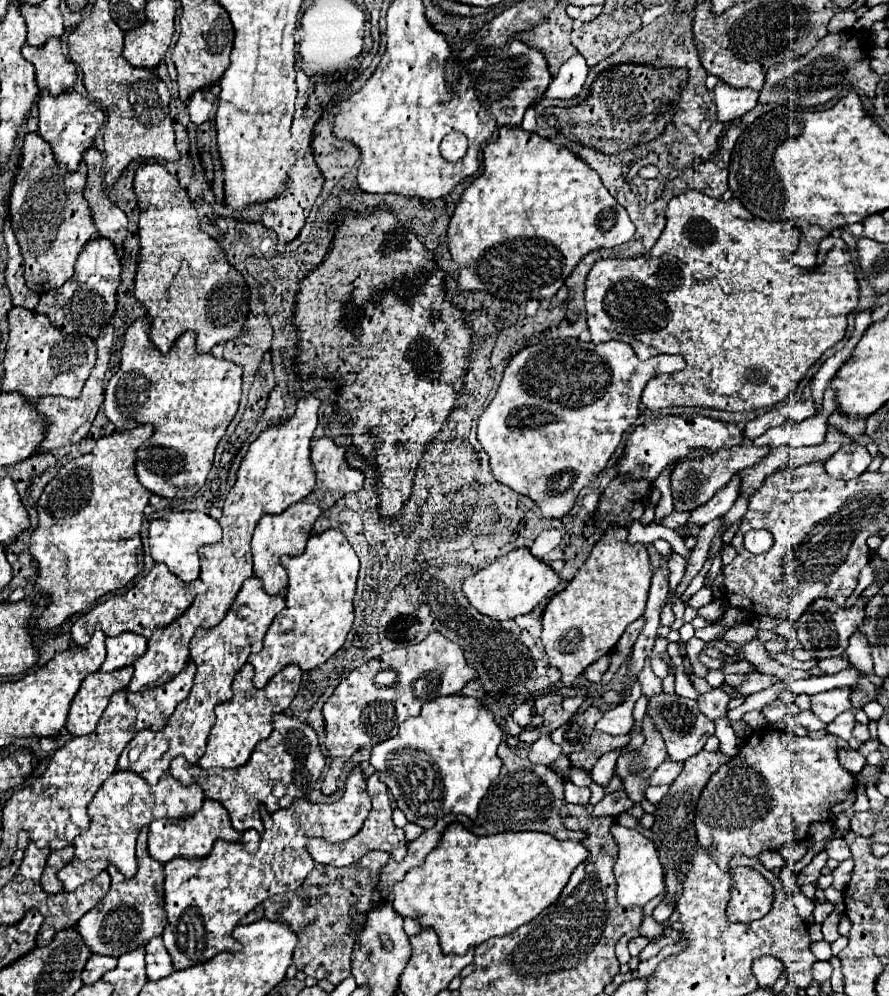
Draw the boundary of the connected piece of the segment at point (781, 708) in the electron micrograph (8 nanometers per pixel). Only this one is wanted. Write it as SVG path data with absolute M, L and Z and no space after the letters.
M775 700L775 702L767 704L761 712L763 712L763 716L767 718L767 722L769 722L771 726L775 726L775 724L779 724L779 722L785 718L787 706L783 704L783 700Z

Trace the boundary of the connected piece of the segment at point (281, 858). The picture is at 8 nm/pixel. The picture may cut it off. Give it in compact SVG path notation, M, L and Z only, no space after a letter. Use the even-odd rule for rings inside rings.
M355 766L347 780L343 796L333 804L315 804L307 798L297 798L289 808L273 814L265 806L259 808L265 824L263 834L247 830L237 842L217 840L205 858L175 858L165 864L165 910L167 926L163 932L165 948L173 958L175 970L183 970L207 962L219 952L237 952L241 944L231 936L239 920L263 900L285 894L299 884L313 870L313 860L305 842L321 836L329 842L341 842L355 836L371 812L367 796L367 780L361 766Z

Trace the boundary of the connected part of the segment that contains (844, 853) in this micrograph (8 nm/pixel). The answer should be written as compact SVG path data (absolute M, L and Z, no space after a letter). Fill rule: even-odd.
M833 838L827 846L827 854L829 854L829 858L833 858L837 862L843 862L843 860L851 858L851 850L849 850L845 838Z

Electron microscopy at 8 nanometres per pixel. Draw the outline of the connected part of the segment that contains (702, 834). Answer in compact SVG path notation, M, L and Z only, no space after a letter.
M757 728L745 740L739 754L721 764L715 774L711 774L705 784L697 810L695 810L695 828L699 846L703 846L711 858L717 860L721 870L727 870L733 856L757 858L763 850L777 852L787 842L801 842L809 838L809 826L815 822L827 822L841 810L847 810L855 804L855 776L847 772L837 754L837 736L825 734L819 740L809 736L795 736L785 730L775 728Z

